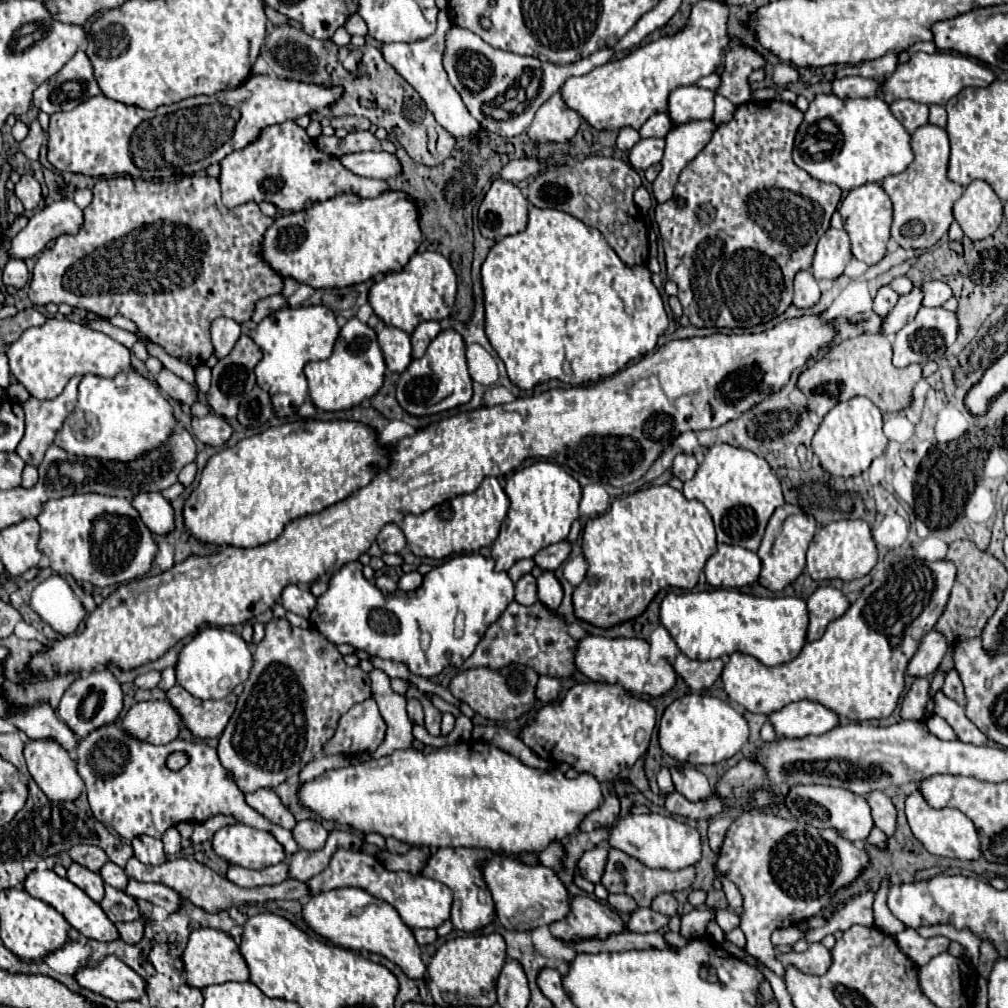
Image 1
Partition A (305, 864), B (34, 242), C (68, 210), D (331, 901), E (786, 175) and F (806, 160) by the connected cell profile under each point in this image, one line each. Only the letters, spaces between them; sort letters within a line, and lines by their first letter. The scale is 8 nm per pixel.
A
B C
D
E
F

